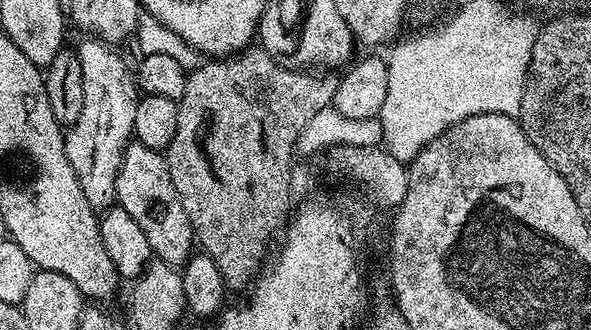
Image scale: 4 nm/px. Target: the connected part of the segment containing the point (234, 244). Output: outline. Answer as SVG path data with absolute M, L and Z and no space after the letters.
M260 47L243 49L240 53L234 53L228 57L202 60L197 68L188 74L187 87L183 87L183 95L180 101L177 102L179 127L175 127L175 139L171 139L169 148L164 150L165 162L171 171L171 183L175 183L175 191L183 203L183 211L187 211L187 219L193 228L196 244L208 257L215 259L215 263L219 267L219 275L223 275L225 284L230 290L241 288L244 290L246 287L252 286L270 256L271 248L269 249L269 244L272 243L273 236L280 229L282 232L286 228L291 217L289 204L295 201L291 187L291 173L294 163L296 137L303 131L313 115L318 114L323 108L332 106L338 80L338 74L333 71L306 71L304 69L283 67L270 53L266 53Z

